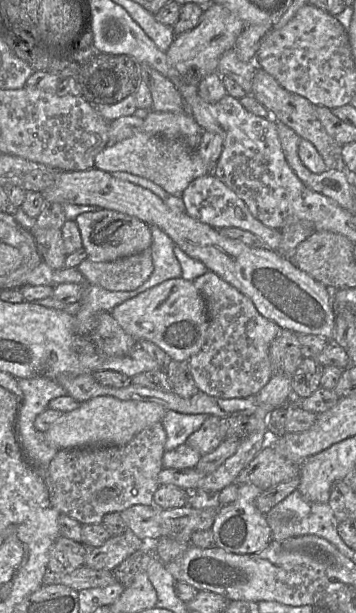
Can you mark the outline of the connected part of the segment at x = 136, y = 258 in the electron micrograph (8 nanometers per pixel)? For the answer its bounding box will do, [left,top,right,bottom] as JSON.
[77,248,153,291]

